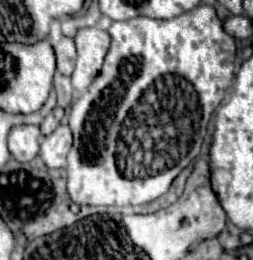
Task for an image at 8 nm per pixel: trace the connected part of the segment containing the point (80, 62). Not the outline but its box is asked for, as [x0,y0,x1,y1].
[70,28,110,92]

